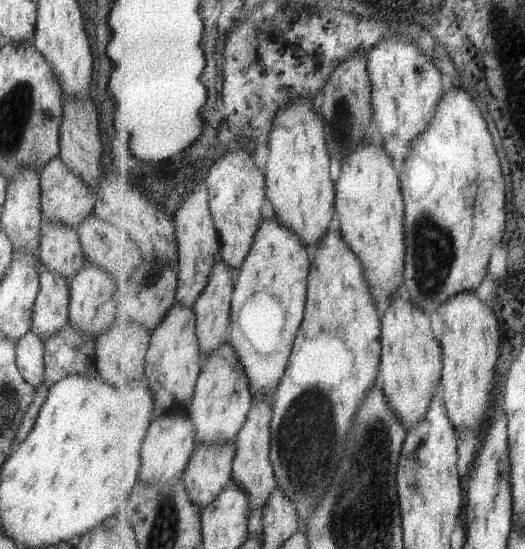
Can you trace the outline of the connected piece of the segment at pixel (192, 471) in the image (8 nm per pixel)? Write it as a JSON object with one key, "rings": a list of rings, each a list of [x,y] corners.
{"rings":[[[231,443],[198,445],[183,479],[196,506],[211,506],[232,482],[235,450]]]}

